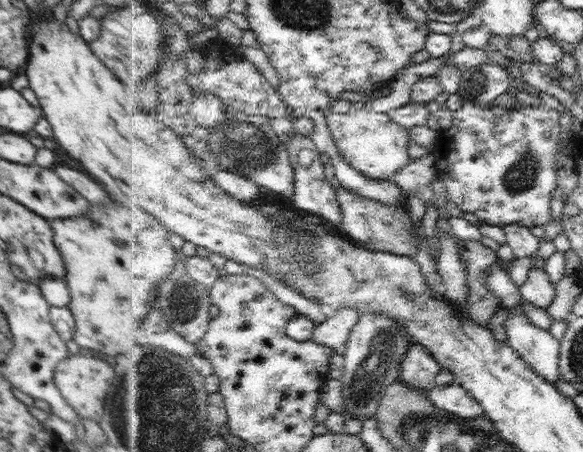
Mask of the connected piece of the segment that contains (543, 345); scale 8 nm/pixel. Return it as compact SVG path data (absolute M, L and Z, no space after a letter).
M520 308L509 309L511 317L507 320L507 332L509 332L509 344L526 359L531 367L535 368L544 378L555 385L559 385L564 379L560 368L562 341L555 339L549 329L541 329L531 323L531 319Z

